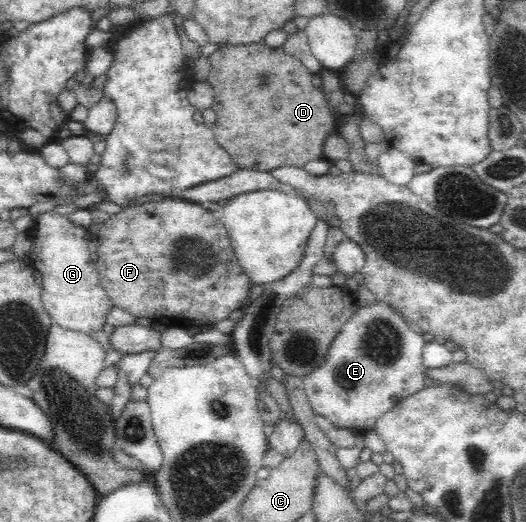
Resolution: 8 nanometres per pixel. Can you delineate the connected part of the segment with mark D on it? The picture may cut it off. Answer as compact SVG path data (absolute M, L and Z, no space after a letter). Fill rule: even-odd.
M254 42L219 46L209 55L209 62L206 81L215 90L211 108L216 112L216 121L212 128L216 141L232 156L239 169L272 172L282 165L303 168L309 161L323 157L323 143L334 129L337 114L328 105L322 89L312 85L313 74L299 59L286 54L282 46L270 47L264 42Z

